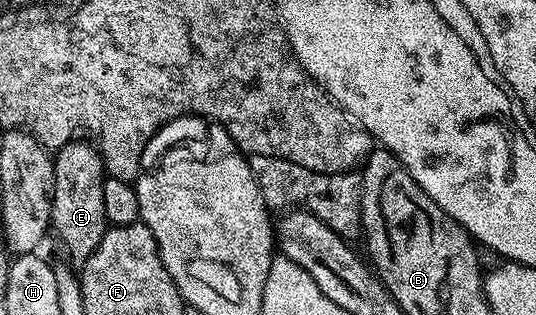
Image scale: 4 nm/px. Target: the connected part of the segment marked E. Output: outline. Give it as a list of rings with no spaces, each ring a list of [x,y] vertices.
[[[78,141],[64,143],[53,155],[54,192],[50,196],[50,225],[53,233],[58,233],[67,256],[71,258],[69,261],[81,268],[88,256],[96,252],[108,229],[104,216],[104,179],[108,175],[102,168],[102,155],[98,153],[97,145]]]

